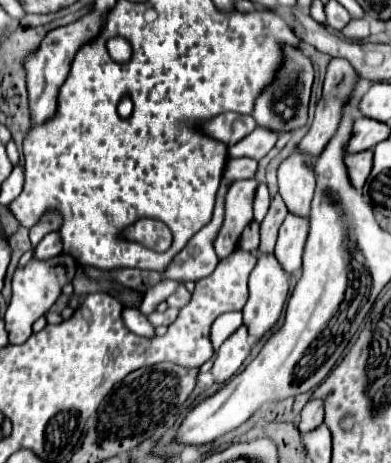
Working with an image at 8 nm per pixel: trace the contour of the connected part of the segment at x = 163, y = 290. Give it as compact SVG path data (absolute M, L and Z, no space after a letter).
M166 279L166 281L158 283L158 287L154 285L152 289L148 289L148 293L144 293L144 301L142 301L142 305L140 305L140 311L142 311L144 315L152 313L158 303L162 303L170 293L174 293L174 291L178 289L178 285L180 285L180 281L168 281L168 279Z

